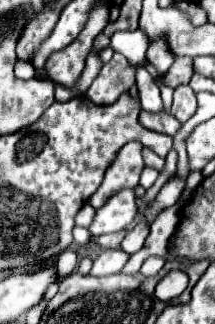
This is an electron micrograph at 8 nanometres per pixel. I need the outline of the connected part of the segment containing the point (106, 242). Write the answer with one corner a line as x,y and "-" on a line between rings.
121,230
121,232
115,232
115,234
93,236
91,241
99,244
101,248
117,248
117,244
121,244
121,240
125,238
125,234
127,234
127,232
125,232
125,230

